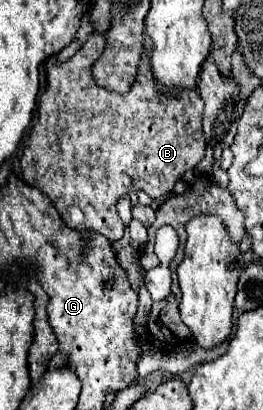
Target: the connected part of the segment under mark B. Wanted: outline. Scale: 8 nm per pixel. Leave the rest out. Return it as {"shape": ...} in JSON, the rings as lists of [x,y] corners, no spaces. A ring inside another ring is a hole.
{"shape":[[[92,33],[82,49],[68,59],[66,63],[56,63],[52,57],[48,61],[48,89],[40,99],[38,119],[30,131],[28,141],[22,149],[22,177],[30,187],[38,187],[44,191],[52,205],[62,215],[64,223],[78,231],[96,231],[108,237],[110,241],[118,241],[124,233],[124,223],[116,213],[116,201],[124,197],[128,191],[146,191],[150,197],[164,197],[172,191],[176,181],[186,173],[192,171],[206,153],[204,131],[202,131],[202,109],[204,101],[200,99],[196,89],[190,91],[174,91],[160,95],[156,83],[152,81],[152,73],[148,67],[148,49],[150,39],[144,37],[144,55],[140,61],[140,69],[130,93],[116,95],[102,87],[96,87],[92,79],[92,61],[100,57],[104,51],[106,39],[98,33]],[[78,209],[80,215],[72,215]]]}

